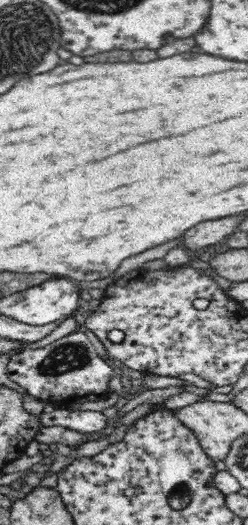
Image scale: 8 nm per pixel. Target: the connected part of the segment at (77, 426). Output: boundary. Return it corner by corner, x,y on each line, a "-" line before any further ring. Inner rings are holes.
54,409
53,412
41,413
38,417
42,426
64,426
90,436
109,426
107,416
98,411
69,412
65,409

